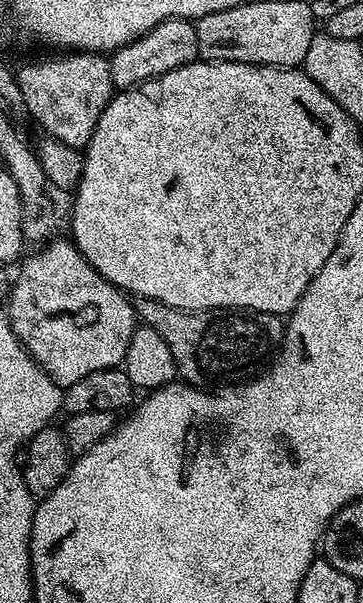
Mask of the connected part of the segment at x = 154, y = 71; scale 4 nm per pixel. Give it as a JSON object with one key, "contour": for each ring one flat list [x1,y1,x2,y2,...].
{"contour":[[168,18,162,24,150,28,138,40,111,51,108,63,113,87,122,91,131,90,140,83,149,82,166,72,174,72,174,68,182,68,199,58,195,25,186,18]]}

